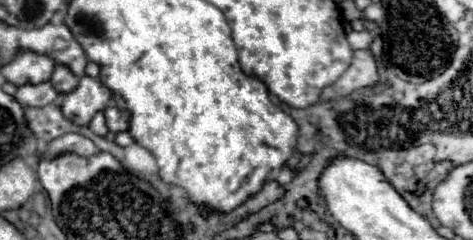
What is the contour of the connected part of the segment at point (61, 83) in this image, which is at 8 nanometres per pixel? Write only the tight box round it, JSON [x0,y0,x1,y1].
[51,64,79,94]

